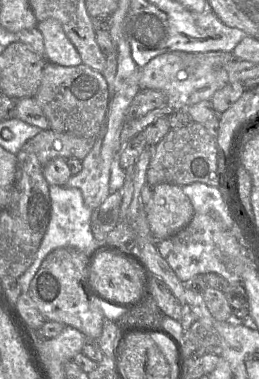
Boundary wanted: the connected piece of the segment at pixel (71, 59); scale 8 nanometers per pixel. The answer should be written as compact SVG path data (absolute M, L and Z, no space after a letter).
M48 18L38 22L36 28L43 35L46 61L61 66L83 64L79 52L66 36L58 20Z

